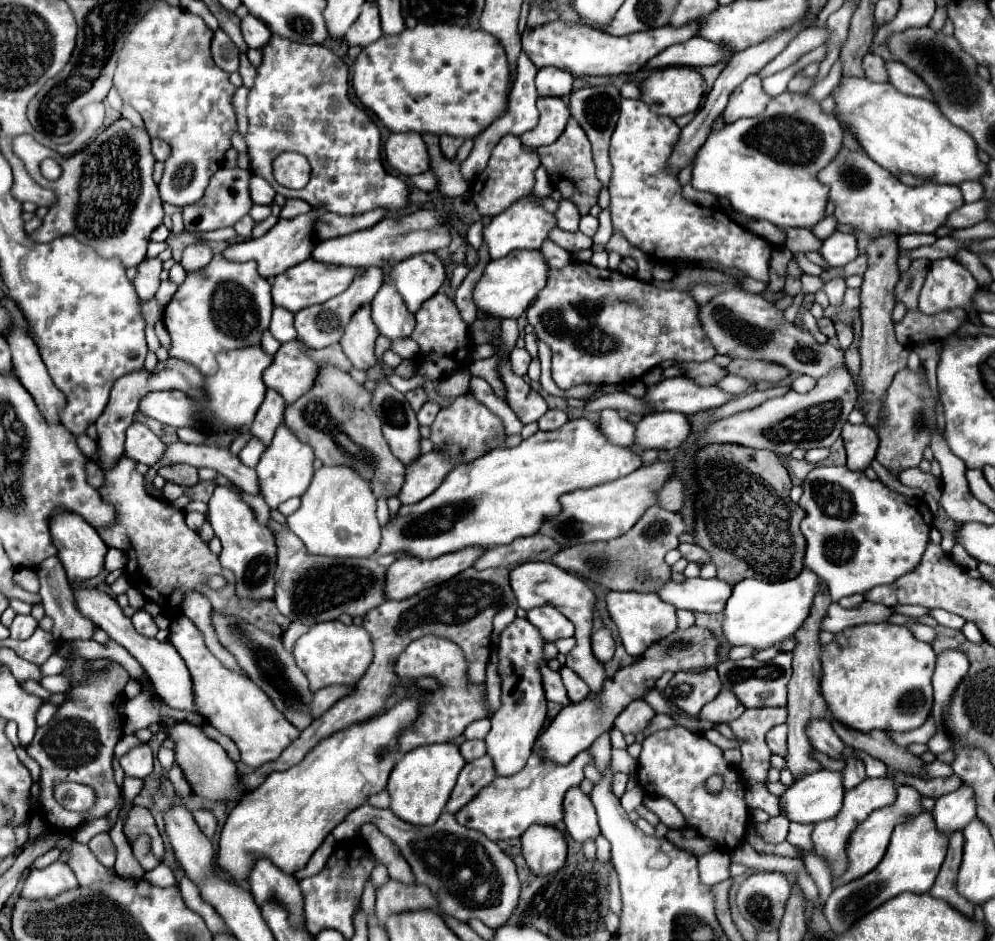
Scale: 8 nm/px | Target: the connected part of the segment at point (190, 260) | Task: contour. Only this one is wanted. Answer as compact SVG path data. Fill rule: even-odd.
M191 244L185 248L183 252L183 260L181 260L181 266L185 268L187 274L193 274L197 272L199 268L205 268L209 262L211 262L213 254L211 254L211 248L209 246L203 246L203 244Z

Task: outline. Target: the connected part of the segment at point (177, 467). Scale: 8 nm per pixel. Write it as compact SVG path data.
M171 464L171 466L163 466L157 470L159 476L163 476L167 482L175 482L181 486L195 486L199 482L197 478L197 468L185 466L185 464Z

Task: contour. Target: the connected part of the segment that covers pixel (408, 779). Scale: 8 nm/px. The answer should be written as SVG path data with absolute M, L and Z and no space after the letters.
M453 742L419 746L407 752L397 762L387 782L387 792L391 794L391 812L399 816L401 820L415 824L415 826L427 826L427 824L437 822L437 818L443 814L451 798L455 780L465 764L467 762L461 756L459 746L455 746Z

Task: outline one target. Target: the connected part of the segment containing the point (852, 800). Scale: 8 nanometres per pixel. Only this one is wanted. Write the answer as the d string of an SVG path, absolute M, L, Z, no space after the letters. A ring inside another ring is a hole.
M885 776L885 778L865 778L861 784L857 784L855 788L847 790L845 792L845 800L843 800L843 808L837 816L829 818L829 820L821 820L815 824L815 830L813 830L813 850L823 854L829 862L829 868L831 868L831 876L833 878L839 878L847 866L847 858L845 858L845 844L849 840L849 834L853 832L853 828L857 824L861 824L871 812L879 810L879 808L885 808L889 804L893 804L893 800L897 798L897 784L893 778Z

